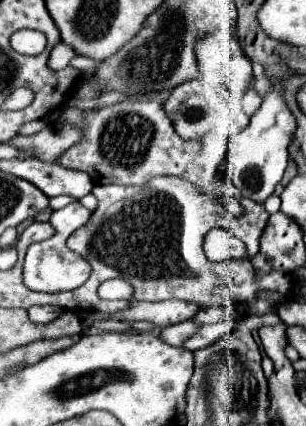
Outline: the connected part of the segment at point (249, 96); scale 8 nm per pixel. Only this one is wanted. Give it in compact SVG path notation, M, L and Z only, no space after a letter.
M253 77L250 87L245 93L242 103L245 113L255 113L259 109L262 99L254 89L255 77Z

